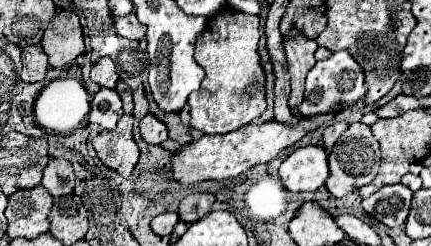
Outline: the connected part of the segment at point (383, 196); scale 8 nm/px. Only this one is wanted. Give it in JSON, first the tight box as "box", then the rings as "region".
{"box":[362,183,414,227],"region":[[[402,183],[384,185],[374,195],[364,199],[362,207],[366,213],[376,217],[380,223],[388,227],[402,227],[410,211],[412,195],[414,193]]]}

